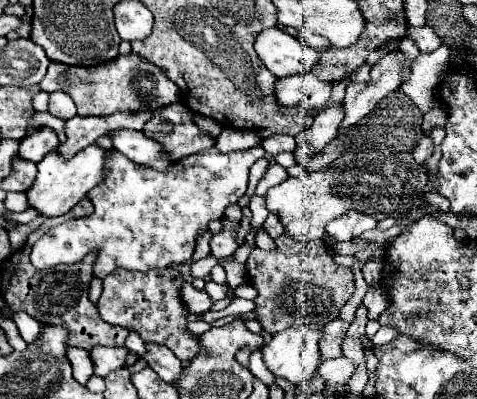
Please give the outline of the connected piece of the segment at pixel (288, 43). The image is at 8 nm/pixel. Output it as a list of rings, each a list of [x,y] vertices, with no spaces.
[[[276,27],[264,29],[258,35],[256,53],[276,77],[308,73],[320,59],[320,53],[310,45]]]

